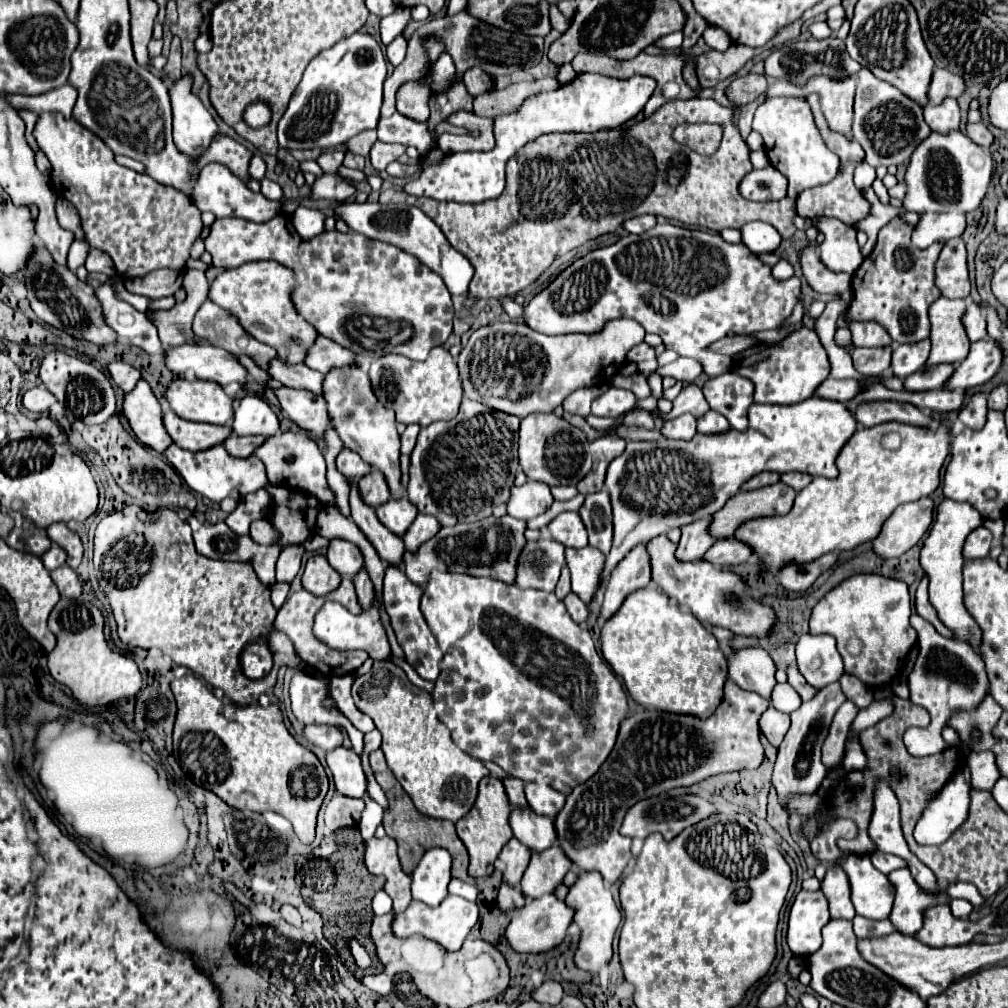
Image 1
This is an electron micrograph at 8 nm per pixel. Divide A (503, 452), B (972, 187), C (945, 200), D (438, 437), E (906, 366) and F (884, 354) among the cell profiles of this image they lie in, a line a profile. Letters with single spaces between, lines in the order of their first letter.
A D
B C
E
F

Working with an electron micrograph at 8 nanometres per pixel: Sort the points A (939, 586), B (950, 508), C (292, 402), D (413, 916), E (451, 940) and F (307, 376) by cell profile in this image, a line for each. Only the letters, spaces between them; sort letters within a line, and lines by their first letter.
A B
C
D E
F

